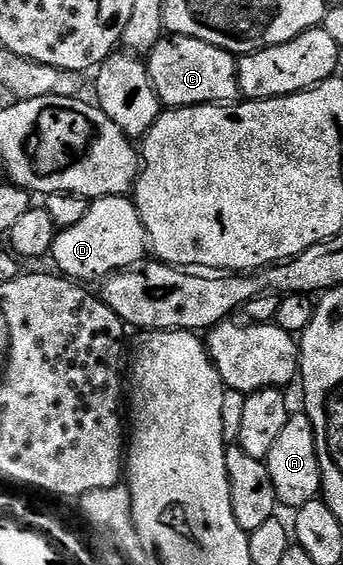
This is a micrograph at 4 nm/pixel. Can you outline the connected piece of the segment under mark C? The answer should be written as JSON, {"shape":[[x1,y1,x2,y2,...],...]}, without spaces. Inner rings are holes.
{"shape":[[167,34,153,46,145,63,155,92,167,108,189,110,198,104,225,104,240,99,236,57,209,42]]}

